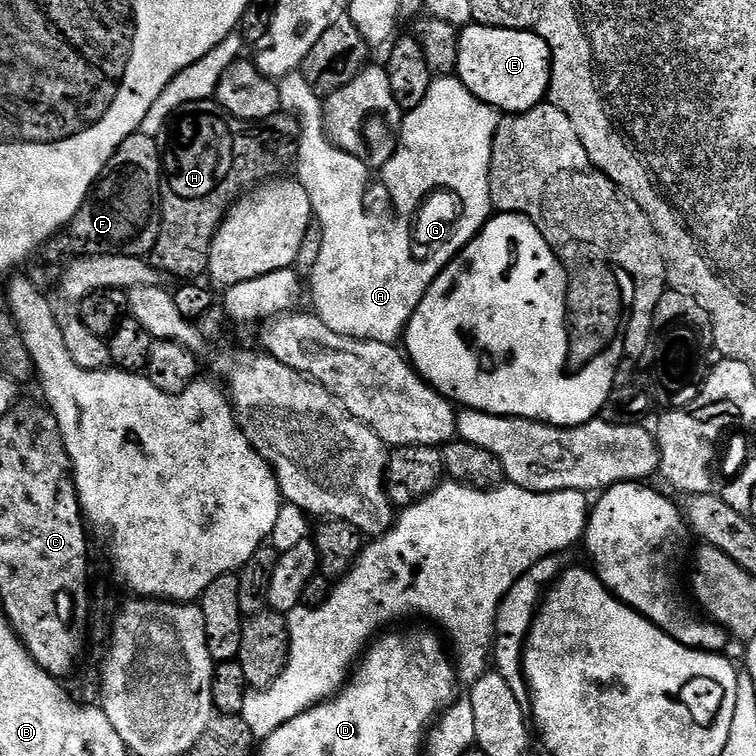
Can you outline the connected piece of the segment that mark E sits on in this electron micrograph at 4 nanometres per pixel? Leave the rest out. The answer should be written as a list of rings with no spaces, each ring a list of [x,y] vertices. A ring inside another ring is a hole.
[[[471,23],[459,29],[458,60],[455,75],[482,102],[501,114],[525,112],[545,103],[548,83],[552,80],[552,52],[548,43],[535,30],[523,28],[491,28],[485,24]]]

